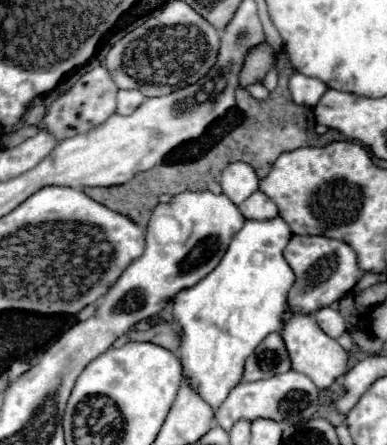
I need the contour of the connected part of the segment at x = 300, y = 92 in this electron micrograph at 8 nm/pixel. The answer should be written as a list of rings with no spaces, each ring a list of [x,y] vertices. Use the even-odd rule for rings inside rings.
[[[292,74],[290,78],[290,92],[292,92],[292,100],[296,104],[302,106],[316,106],[318,100],[324,96],[326,92],[326,84],[318,78],[310,78],[310,76],[302,76],[302,74]]]

